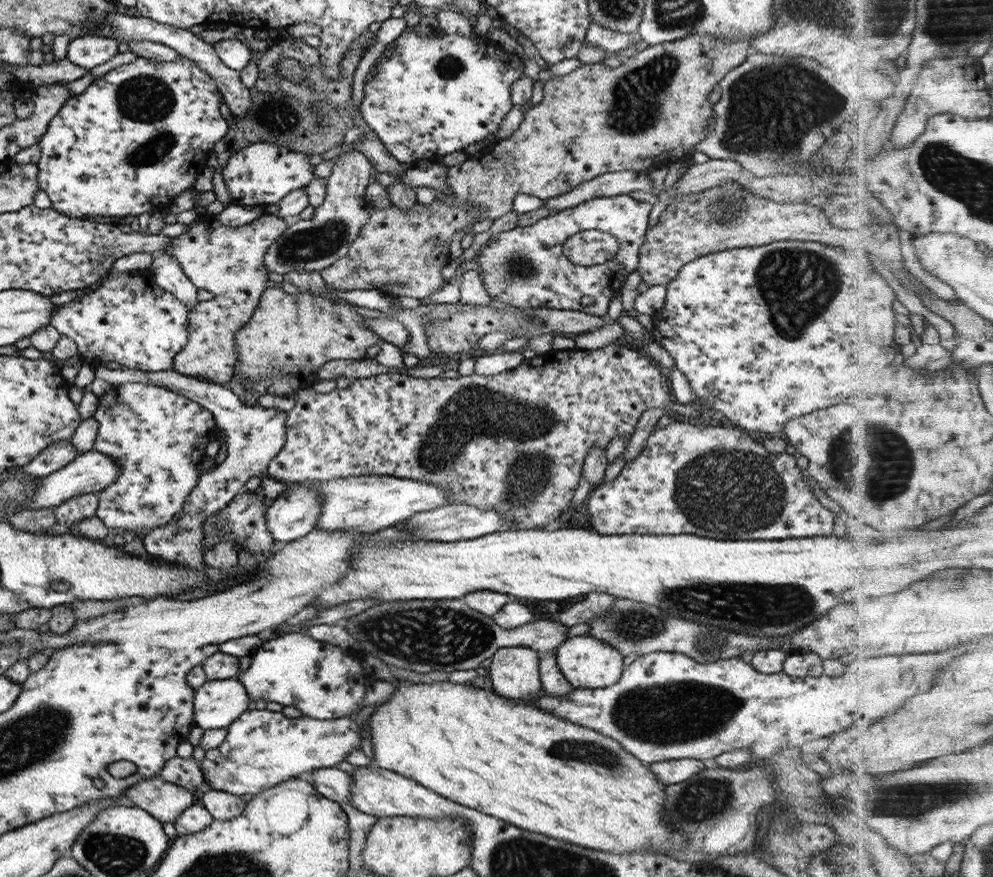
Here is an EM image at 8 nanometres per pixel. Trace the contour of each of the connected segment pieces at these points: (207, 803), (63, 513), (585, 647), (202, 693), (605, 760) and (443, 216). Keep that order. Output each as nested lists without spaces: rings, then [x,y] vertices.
[[[204,790],[201,804],[215,821],[229,821],[243,812],[246,802],[241,799],[241,795],[218,790]]]
[[[94,493],[72,496],[54,506],[56,522],[71,528],[73,523],[93,517],[98,507],[98,498]]]
[[[591,635],[569,637],[556,647],[556,665],[573,689],[603,689],[613,686],[622,673],[622,656],[606,642]]]
[[[235,677],[206,680],[193,693],[194,724],[203,730],[226,728],[247,710],[249,698]]]
[[[396,680],[392,696],[385,702],[377,704],[375,711],[370,714],[367,720],[374,758],[371,764],[401,774],[405,778],[410,778],[417,784],[436,792],[443,798],[448,798],[461,806],[478,810],[483,814],[495,816],[495,818],[499,818],[511,826],[521,828],[521,830],[537,832],[537,834],[543,834],[549,838],[571,842],[575,846],[583,846],[583,848],[611,854],[655,852],[661,855],[665,850],[679,850],[681,846],[686,844],[685,833],[673,830],[673,828],[670,830],[669,826],[665,826],[665,823],[661,822],[661,806],[665,800],[665,792],[663,792],[665,786],[652,773],[648,765],[639,762],[612,738],[603,736],[584,726],[579,726],[577,723],[557,718],[554,714],[543,712],[531,704],[501,697],[495,692],[487,691],[487,688],[451,684],[447,680],[432,684],[413,684],[405,680]]]
[[[436,199],[426,206],[415,202],[409,211],[398,210],[392,204],[383,210],[370,208],[367,222],[347,254],[318,272],[327,286],[338,291],[378,290],[392,297],[427,298],[443,284],[441,268],[449,260],[450,236],[457,230],[471,234],[476,221],[467,211]]]

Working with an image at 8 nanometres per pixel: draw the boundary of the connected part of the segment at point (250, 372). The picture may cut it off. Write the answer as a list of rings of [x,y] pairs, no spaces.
[[[267,287],[259,297],[258,303],[251,313],[249,320],[234,334],[235,339],[235,353],[236,363],[232,374],[236,376],[240,385],[243,387],[244,392],[252,392],[255,396],[265,396],[265,394],[287,395],[291,396],[298,388],[305,388],[310,386],[317,379],[317,368],[323,366],[327,360],[359,360],[365,358],[367,350],[374,345],[378,345],[381,341],[380,338],[364,325],[363,317],[354,309],[353,305],[349,303],[342,303],[341,301],[332,301],[320,297],[319,295],[303,294],[290,294],[278,287]]]

